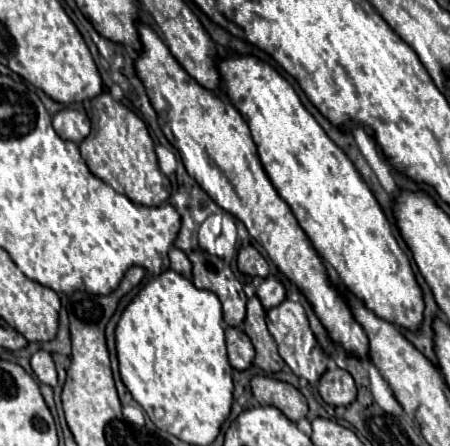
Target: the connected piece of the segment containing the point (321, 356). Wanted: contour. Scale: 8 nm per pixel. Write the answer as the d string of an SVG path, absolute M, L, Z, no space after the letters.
M286 299L284 303L280 303L278 307L274 307L266 313L266 323L268 323L268 331L272 333L272 337L278 343L280 357L286 361L286 365L292 369L292 373L298 377L304 377L312 387L316 387L320 375L327 369L327 357L319 347L316 347L318 343L314 339L314 333L310 331L302 305Z

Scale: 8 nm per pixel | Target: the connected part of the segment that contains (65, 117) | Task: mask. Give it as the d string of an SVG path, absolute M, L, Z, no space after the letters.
M62 109L52 117L54 129L62 139L80 143L90 133L90 119L76 109Z

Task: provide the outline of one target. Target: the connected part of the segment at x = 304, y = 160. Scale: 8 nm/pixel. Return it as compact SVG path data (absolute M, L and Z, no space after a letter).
M230 57L218 67L222 89L248 123L272 185L290 205L318 255L336 269L342 285L374 315L406 331L420 329L424 319L422 289L382 207L354 163L332 143L304 109L294 87L274 67L256 57Z

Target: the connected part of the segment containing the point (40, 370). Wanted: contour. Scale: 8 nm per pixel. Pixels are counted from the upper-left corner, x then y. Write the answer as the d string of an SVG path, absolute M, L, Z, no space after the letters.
M44 349L36 351L36 353L32 355L32 359L30 359L30 365L32 365L32 371L36 373L36 377L38 377L42 383L46 383L46 385L50 385L50 387L56 385L58 377L56 377L56 369L54 369L52 355L50 355L48 351L44 351Z

